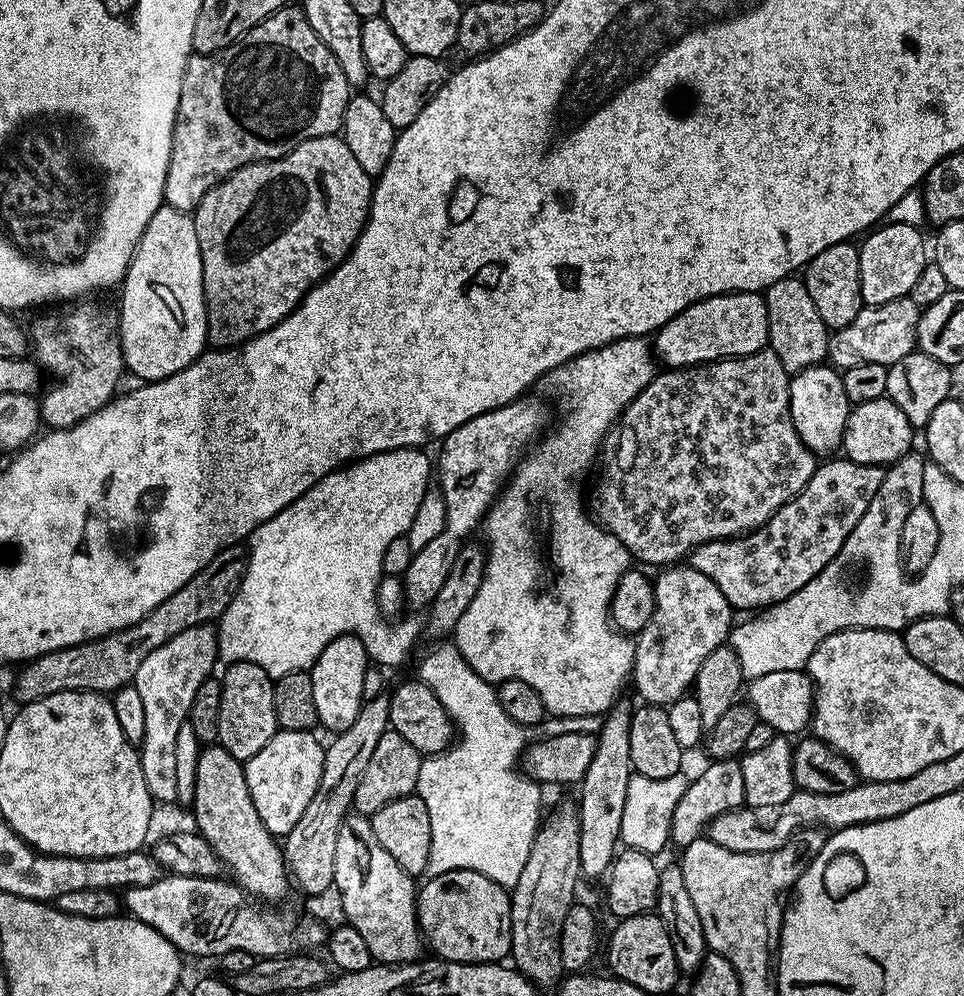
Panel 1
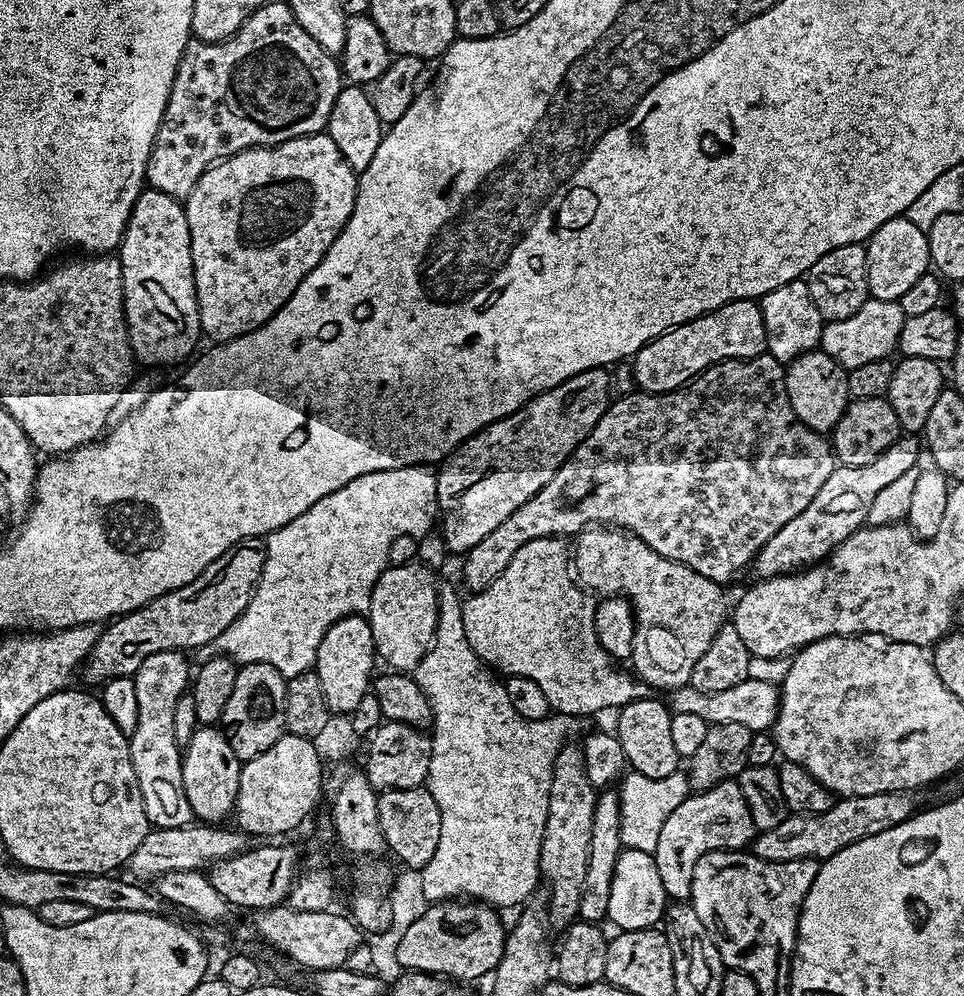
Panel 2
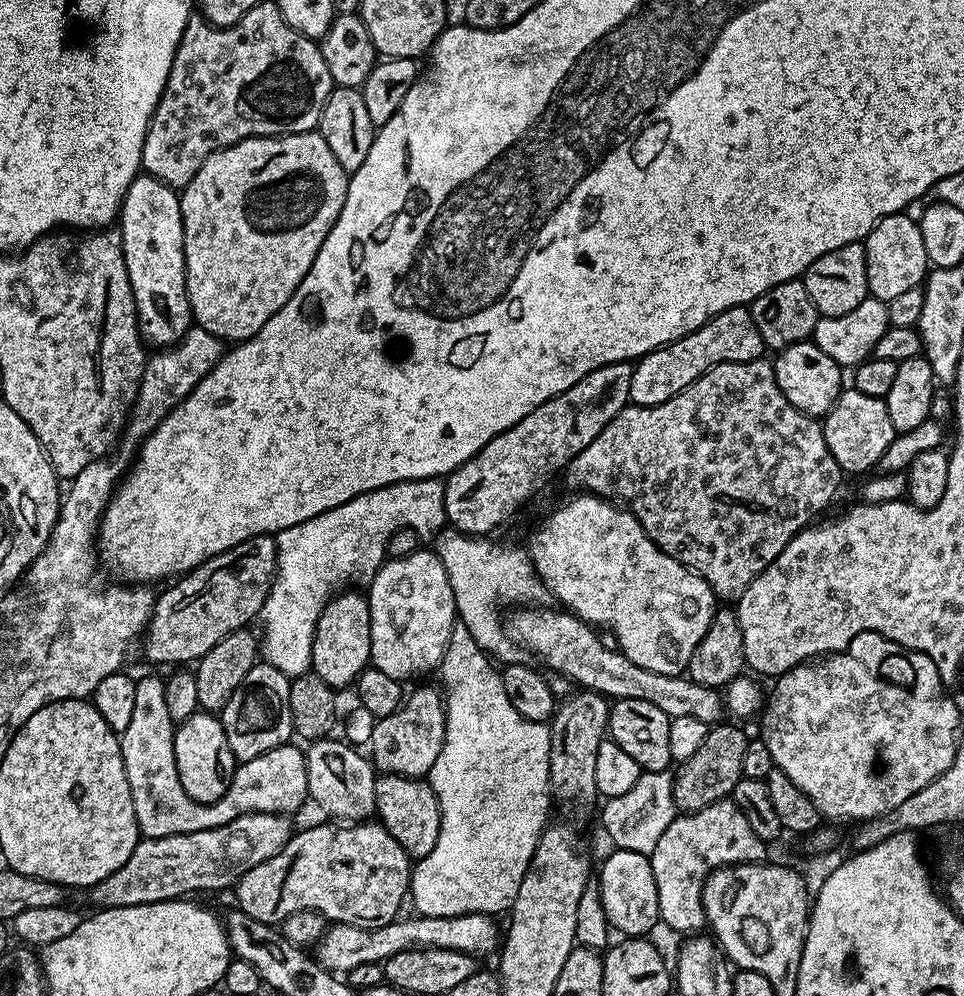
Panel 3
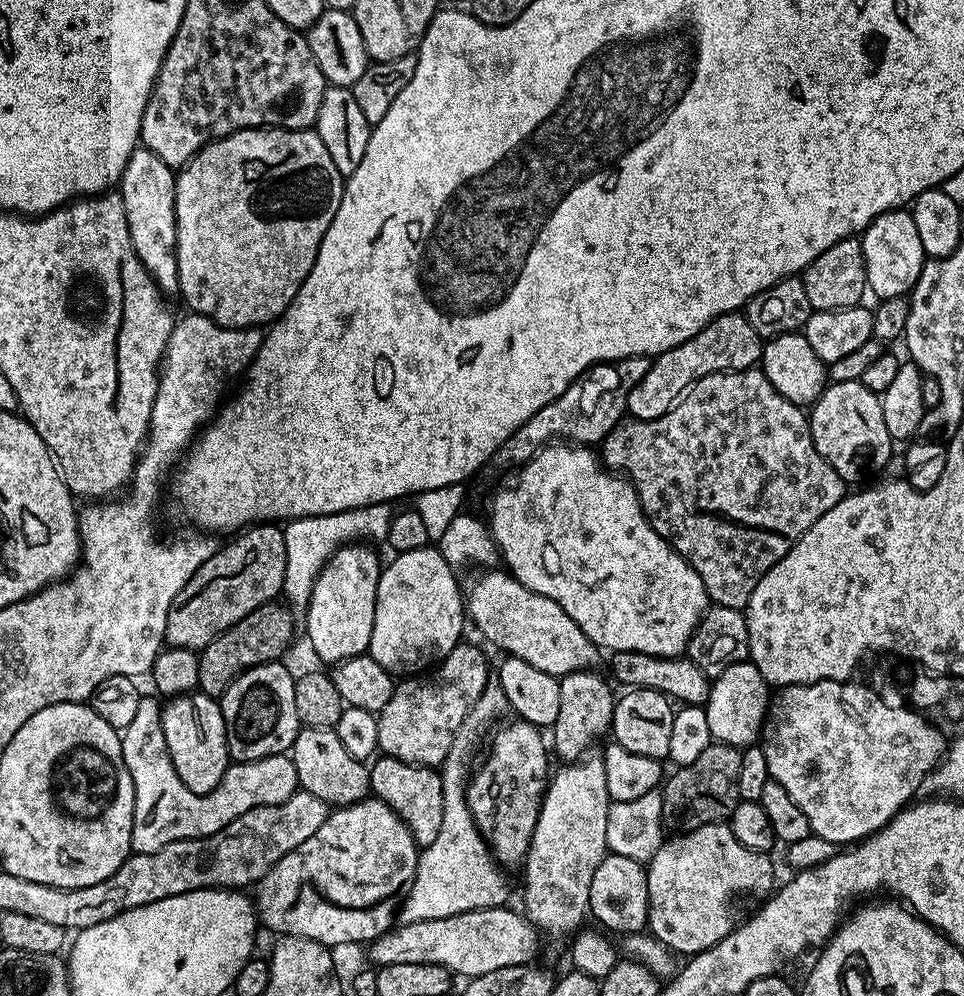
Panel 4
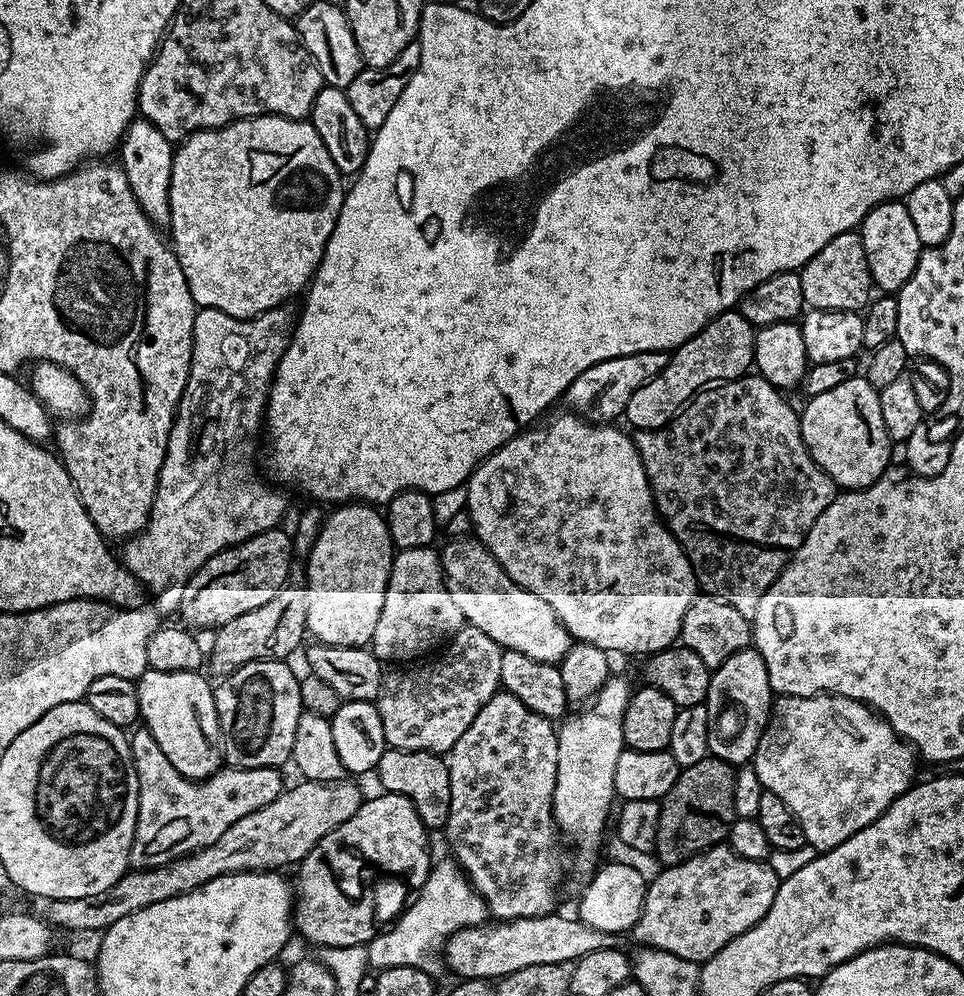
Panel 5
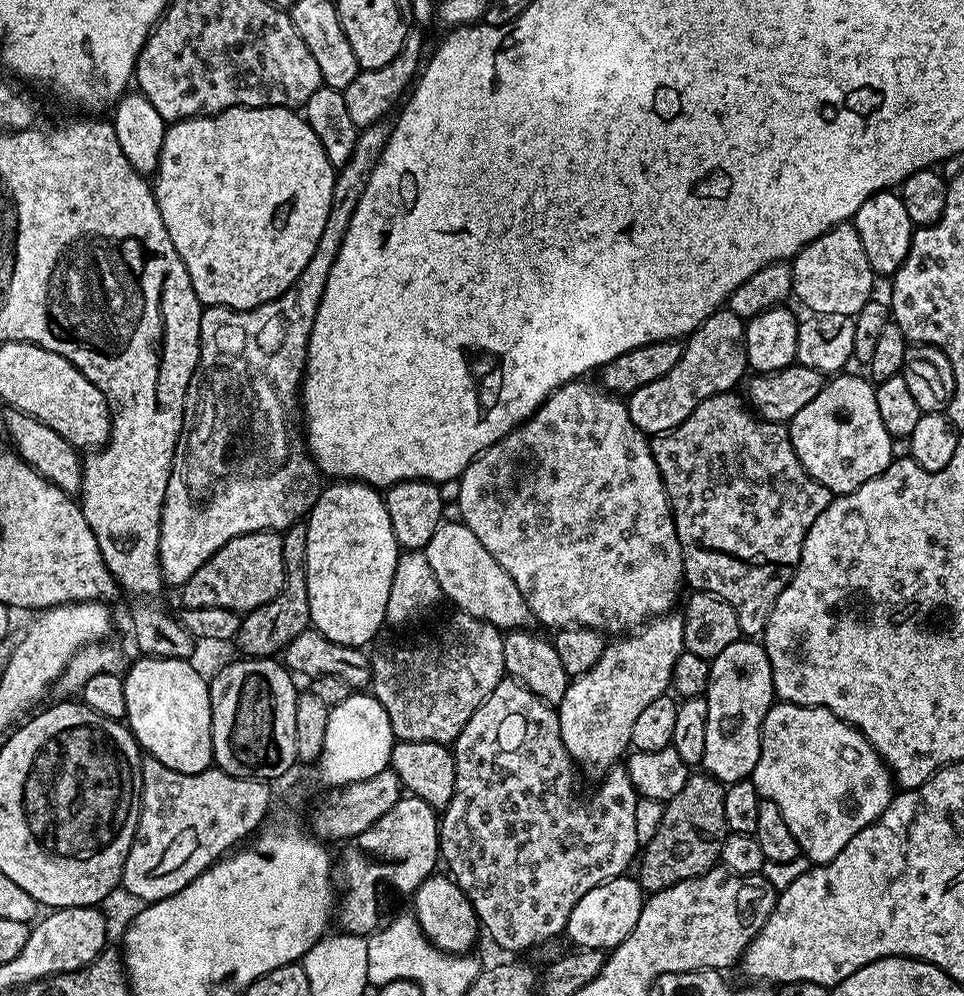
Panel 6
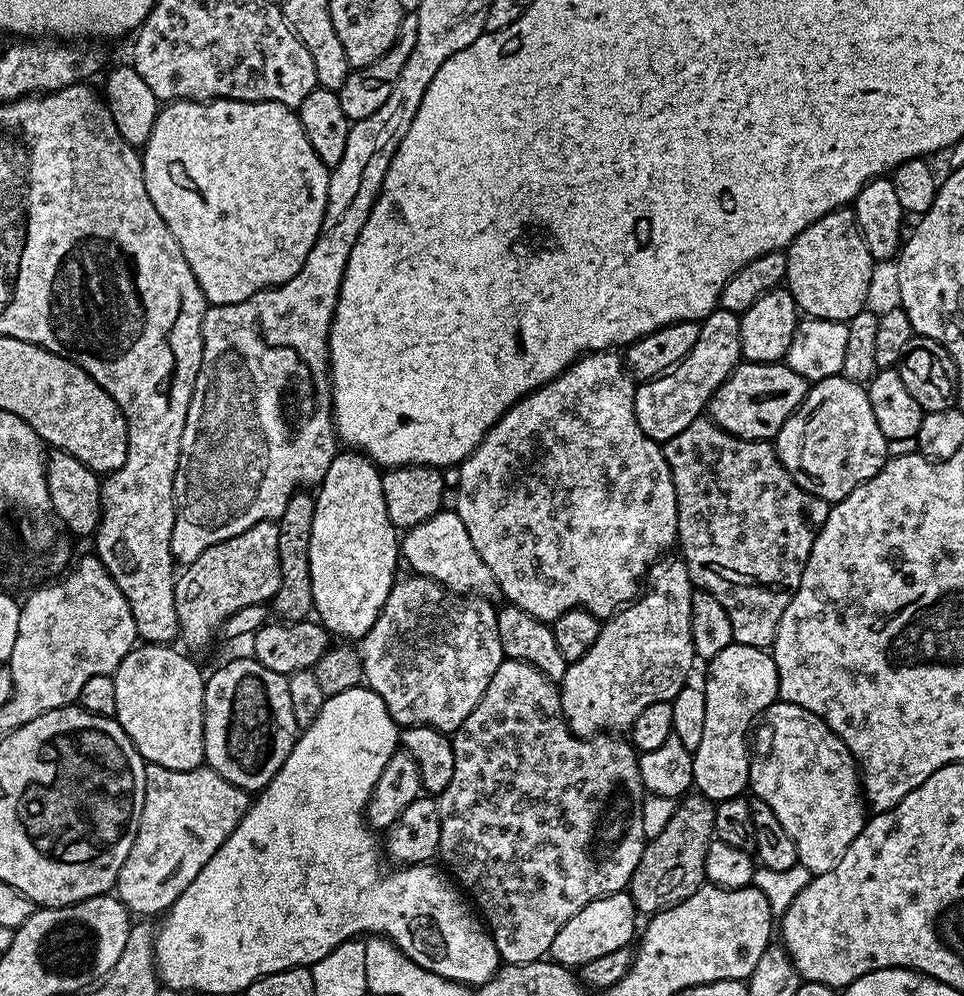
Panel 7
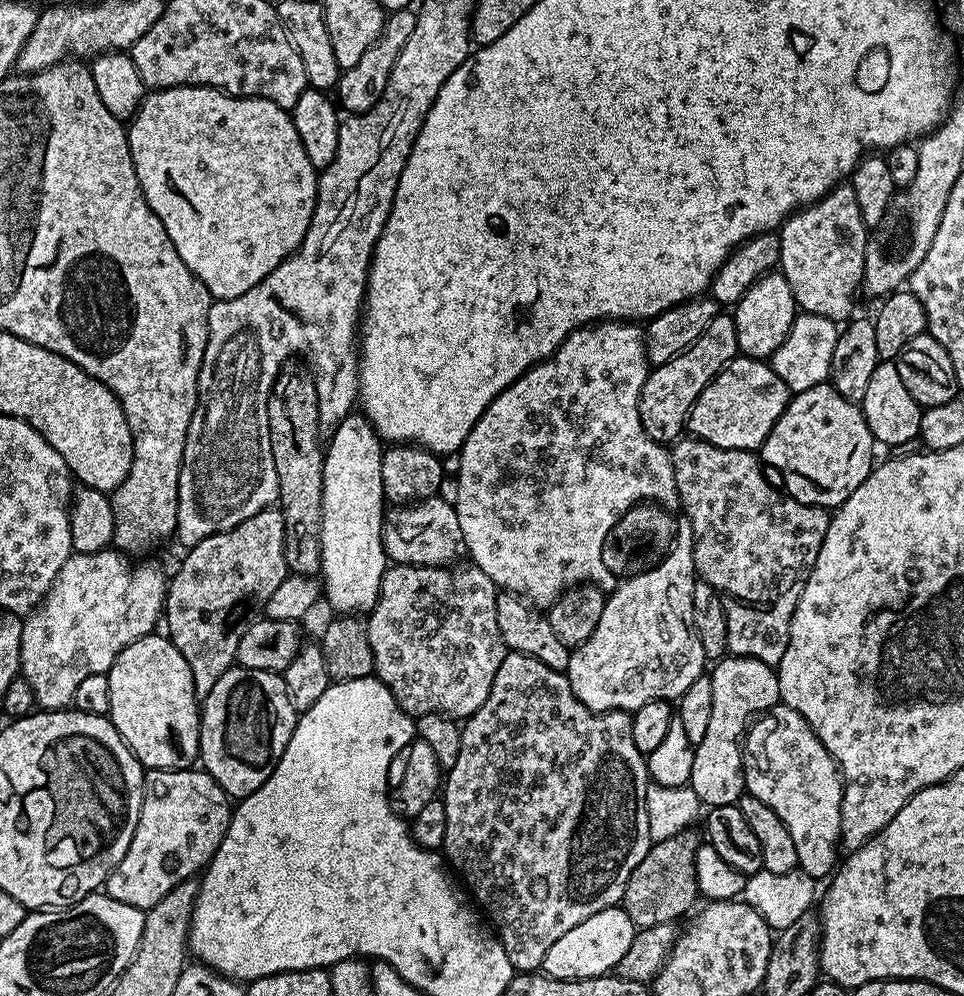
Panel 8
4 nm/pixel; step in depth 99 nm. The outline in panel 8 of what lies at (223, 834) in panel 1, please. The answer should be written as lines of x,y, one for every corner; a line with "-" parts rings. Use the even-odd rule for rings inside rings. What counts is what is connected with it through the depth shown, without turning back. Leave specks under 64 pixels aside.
153,634
130,642
130,646
126,646
126,650
118,654
106,675
110,682
108,716
120,737
125,740
128,748
138,757
145,769
193,767
200,755
202,704
194,690
194,678
190,674
190,666
186,666
186,658
178,654
178,650
167,635

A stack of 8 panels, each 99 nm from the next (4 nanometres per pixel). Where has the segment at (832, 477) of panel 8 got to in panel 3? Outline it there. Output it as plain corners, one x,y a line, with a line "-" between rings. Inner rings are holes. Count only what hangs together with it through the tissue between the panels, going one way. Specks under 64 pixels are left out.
854,387
841,391
840,397
834,402
828,415
823,417
822,427
826,446
845,473
871,473
875,469
872,467
887,454
892,439
897,439
898,436
890,422
890,414
883,399
879,396
862,394

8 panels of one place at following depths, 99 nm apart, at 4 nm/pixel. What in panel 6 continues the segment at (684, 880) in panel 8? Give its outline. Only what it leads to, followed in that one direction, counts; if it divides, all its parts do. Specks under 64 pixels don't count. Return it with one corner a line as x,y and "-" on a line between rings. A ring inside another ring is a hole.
689,775
686,786
682,786
682,790
678,790
678,794
674,794
674,798
666,801
662,822
658,826
654,838
650,838
650,842
643,845
642,851
639,853
638,879
640,887
644,889
645,893
651,894
658,890
666,890
686,878
700,876
703,872
709,872
711,868
717,867
720,851
729,833
726,822
726,802
724,801
725,785
710,775
699,775

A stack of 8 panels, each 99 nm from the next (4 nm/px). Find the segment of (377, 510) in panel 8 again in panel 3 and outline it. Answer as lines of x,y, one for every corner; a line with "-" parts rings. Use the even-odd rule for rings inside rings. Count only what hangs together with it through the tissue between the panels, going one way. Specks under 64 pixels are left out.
344,590
329,600
328,605
322,610
318,618
318,626
314,634
314,646
312,647
312,667
311,671
322,678
331,688
343,690
344,687
355,685
356,679
365,668
369,667
371,658
371,622
370,606
367,595
360,596
356,590

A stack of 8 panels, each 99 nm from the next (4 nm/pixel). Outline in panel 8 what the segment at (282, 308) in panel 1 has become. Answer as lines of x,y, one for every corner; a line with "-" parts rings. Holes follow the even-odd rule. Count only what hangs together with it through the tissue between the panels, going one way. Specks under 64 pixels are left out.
158,88
149,91
140,104
135,116
126,128
128,145
134,162
134,170
138,174
138,182
142,186
142,194
158,214
162,226
166,226
166,234
170,234
170,242
174,242
174,250
178,250
178,258
186,262
186,266
206,286
208,293
216,300
238,298
238,294
246,294
266,274
275,270
288,256
293,256
306,238
306,230
310,230
316,205
316,182
318,170
306,158
306,149
302,147
302,138
298,138
298,130
294,130
289,109
279,108
274,102
261,100
255,96
230,96
218,88

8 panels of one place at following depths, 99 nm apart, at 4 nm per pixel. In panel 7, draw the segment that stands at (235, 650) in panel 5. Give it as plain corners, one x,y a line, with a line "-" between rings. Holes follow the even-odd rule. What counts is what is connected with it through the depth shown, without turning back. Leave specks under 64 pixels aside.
308,490
294,492
286,510
278,521
278,558
280,559
280,589
274,597
274,612
281,621
307,621
313,615
312,583
310,582
310,530
314,530
313,493

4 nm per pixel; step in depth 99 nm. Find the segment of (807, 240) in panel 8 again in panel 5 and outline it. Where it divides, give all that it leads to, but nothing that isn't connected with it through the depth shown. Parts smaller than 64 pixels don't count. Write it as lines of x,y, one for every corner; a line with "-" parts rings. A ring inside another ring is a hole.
856,230
830,238
830,242
826,242
826,246
822,246
822,250
818,250
818,254
814,254
814,258
810,258
810,262
806,262
803,268
799,269
799,274
804,303
809,309
860,312
868,307
874,296
866,250
860,233

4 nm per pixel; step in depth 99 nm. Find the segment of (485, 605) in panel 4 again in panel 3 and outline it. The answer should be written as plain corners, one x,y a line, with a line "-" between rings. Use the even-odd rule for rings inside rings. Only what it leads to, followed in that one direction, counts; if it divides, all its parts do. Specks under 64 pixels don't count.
541,606
517,607
515,611
513,611
516,613
510,618
507,617
506,631
508,635
520,645
525,653
533,652
533,654
541,660
539,663
543,665
545,669
553,668
556,674
564,677
573,685
590,692
598,692
601,696
611,698
613,701
638,698
638,702
651,702
653,706
658,706
658,710
662,710
662,714
666,714
669,720
673,720
674,718
698,718
698,722
712,726
721,719
722,696
717,689
696,684
683,675
671,676
670,674
654,674
654,670
642,670
642,666
634,666
634,662
630,662
630,658
626,658
623,652
612,646
607,648
607,646
596,637
597,629
593,627
591,623
588,625
587,622
584,621
587,619
581,618
579,615
573,614
567,610
555,612
552,608
540,607

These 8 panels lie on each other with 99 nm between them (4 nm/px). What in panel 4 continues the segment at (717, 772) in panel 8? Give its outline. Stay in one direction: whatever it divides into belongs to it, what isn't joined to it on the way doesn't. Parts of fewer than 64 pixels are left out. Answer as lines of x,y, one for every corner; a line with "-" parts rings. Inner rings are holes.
750,660
735,663
713,679
709,698
704,705
713,739
717,743
739,748
751,747
758,739
768,711
770,686

